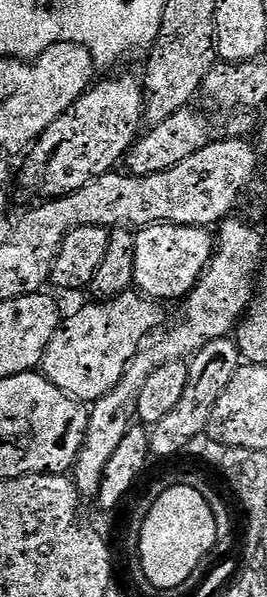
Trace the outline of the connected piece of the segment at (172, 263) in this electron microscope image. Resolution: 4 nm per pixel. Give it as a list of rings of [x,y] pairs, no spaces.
[[[152,223],[136,232],[135,277],[133,282],[140,294],[151,299],[184,300],[193,290],[215,254],[215,235],[212,230],[174,223]]]

